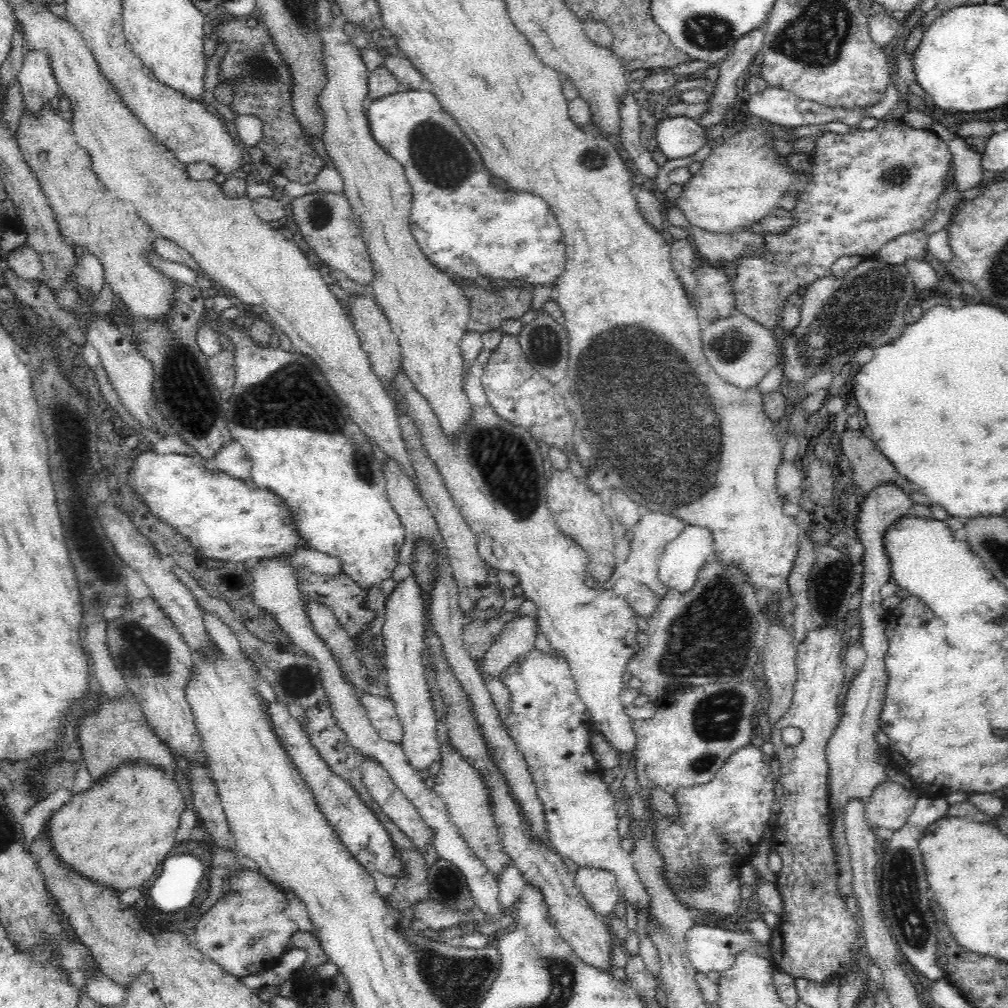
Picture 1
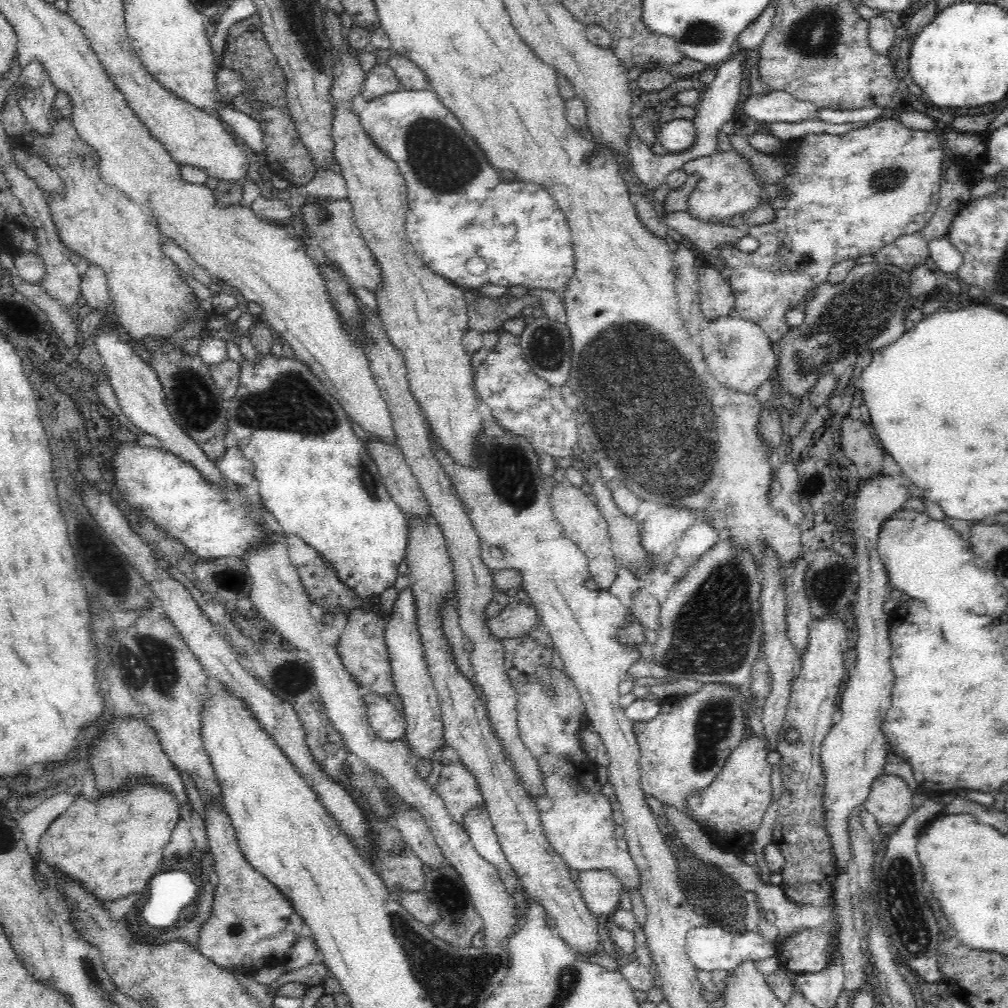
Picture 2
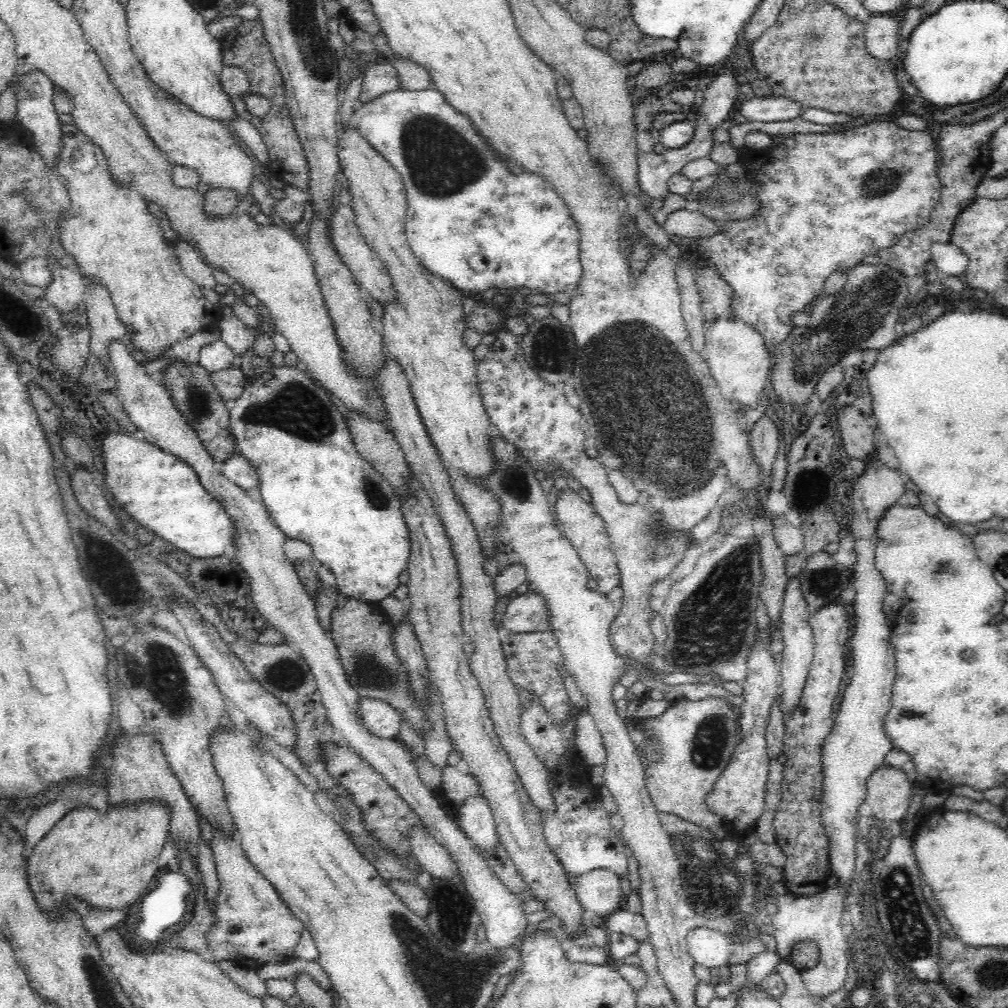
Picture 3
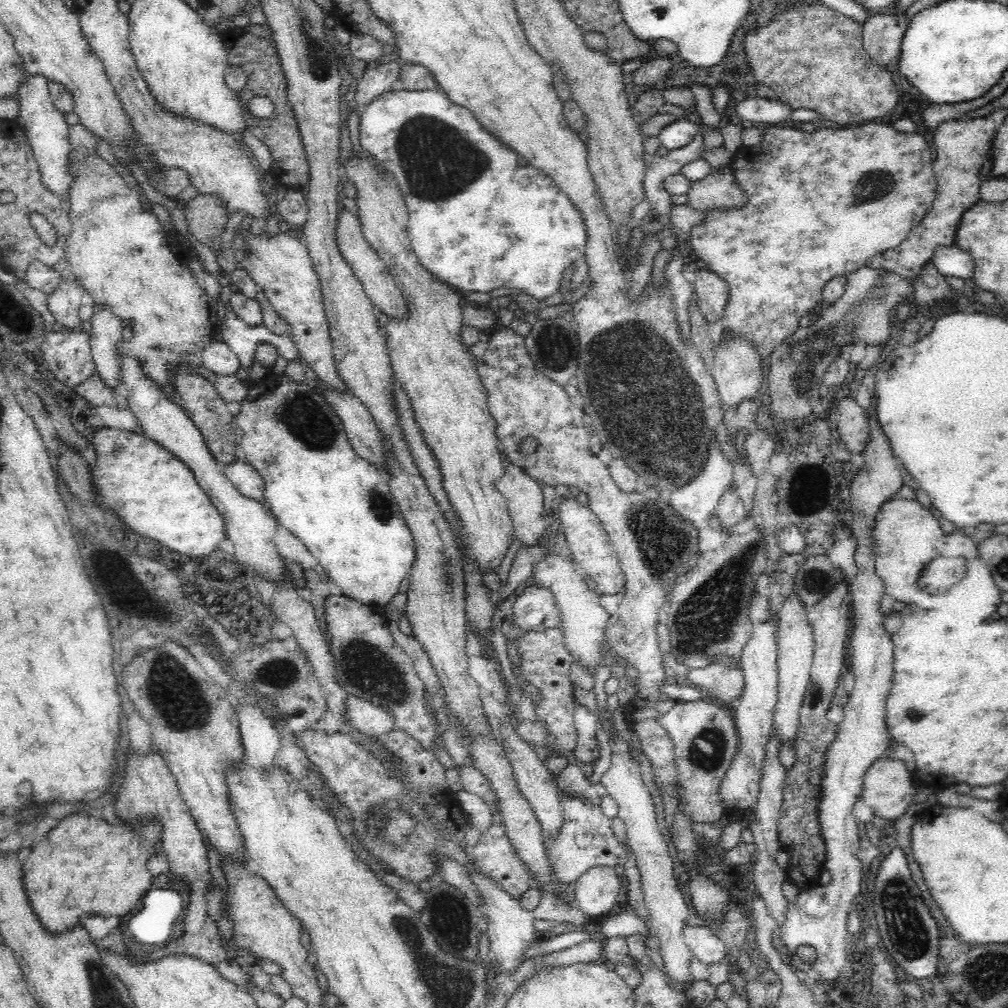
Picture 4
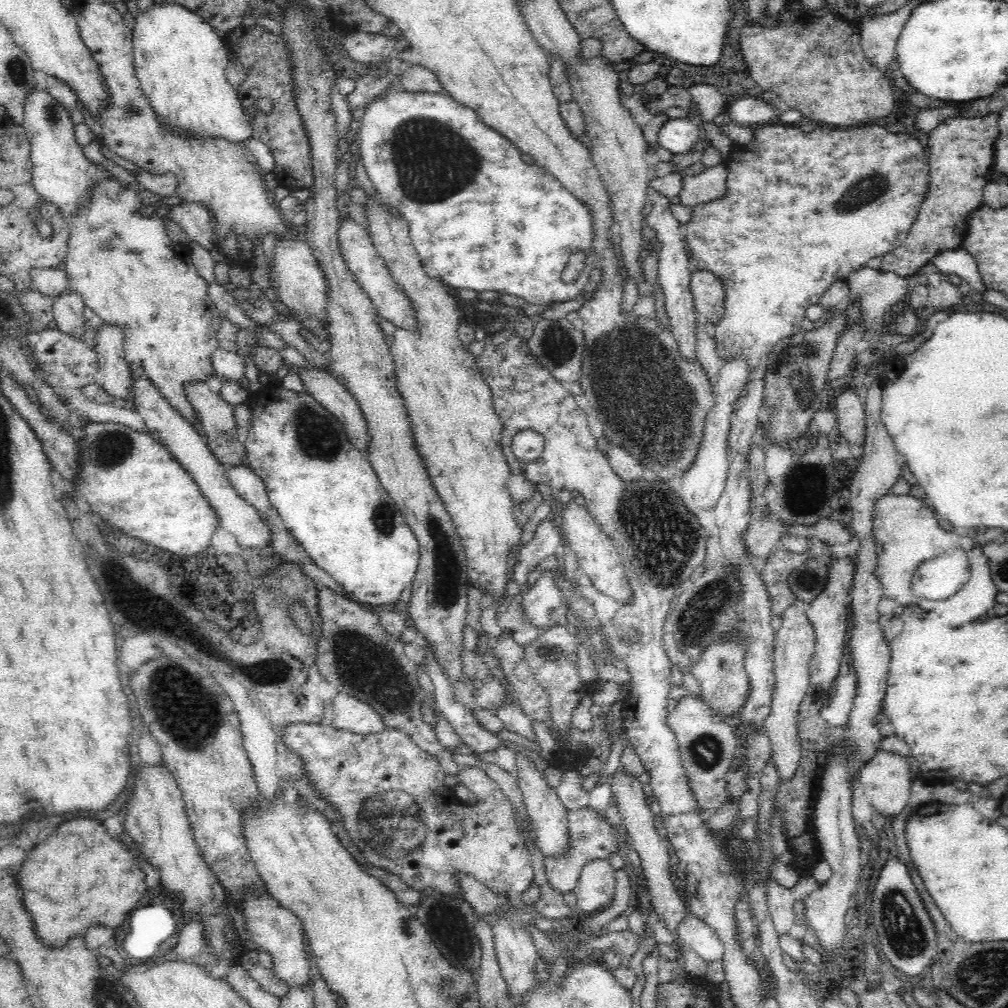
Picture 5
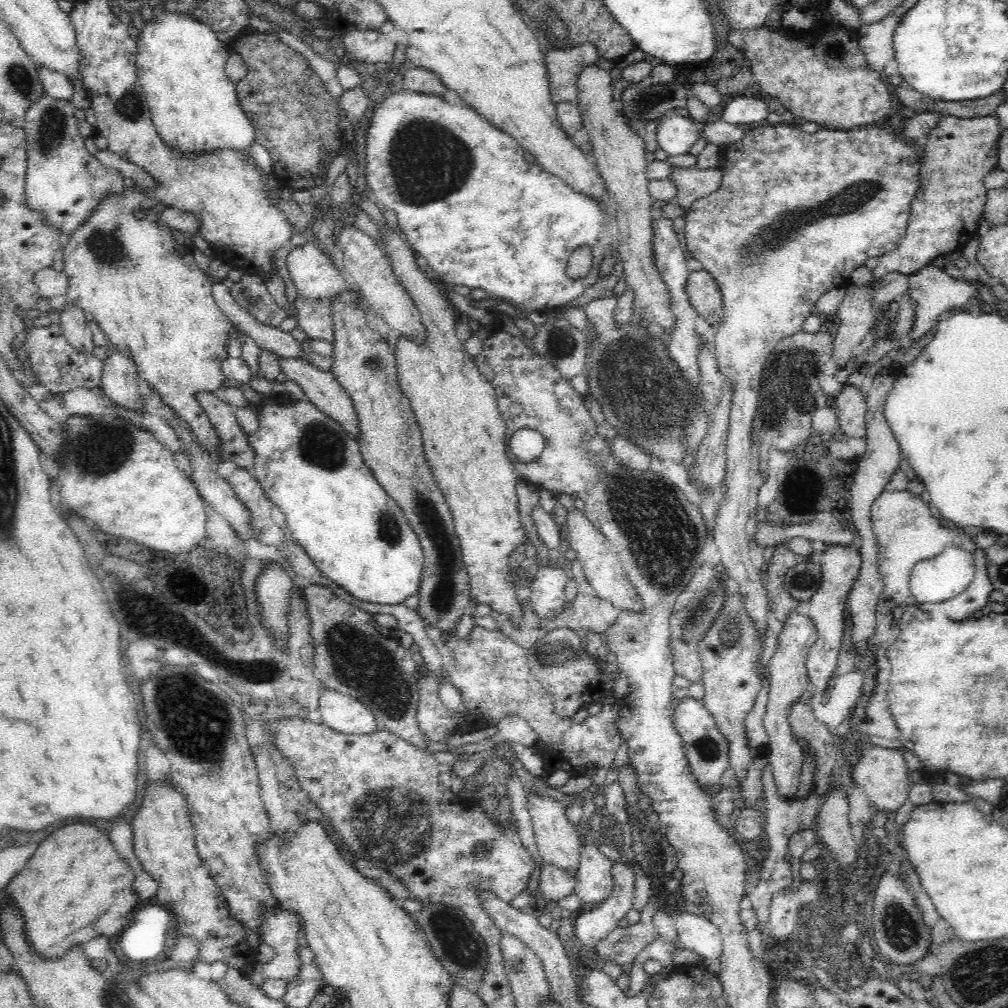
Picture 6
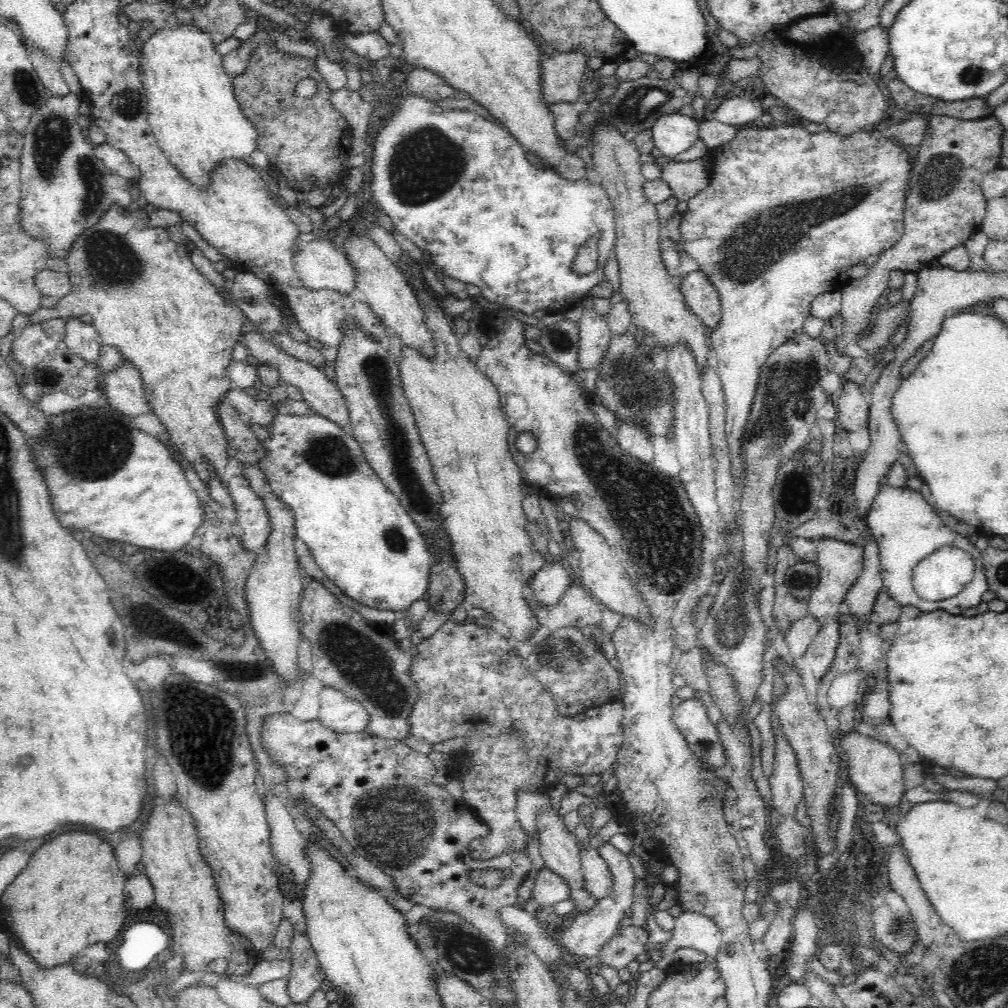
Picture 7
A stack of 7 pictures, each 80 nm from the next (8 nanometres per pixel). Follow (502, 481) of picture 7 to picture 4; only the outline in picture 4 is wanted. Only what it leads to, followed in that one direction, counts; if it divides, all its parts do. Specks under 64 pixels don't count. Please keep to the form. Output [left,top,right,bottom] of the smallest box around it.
[344,156,515,575]

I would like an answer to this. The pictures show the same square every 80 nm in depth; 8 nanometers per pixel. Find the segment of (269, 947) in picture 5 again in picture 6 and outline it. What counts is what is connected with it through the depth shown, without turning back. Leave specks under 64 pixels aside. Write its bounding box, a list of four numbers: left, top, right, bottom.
[246,908,301,987]

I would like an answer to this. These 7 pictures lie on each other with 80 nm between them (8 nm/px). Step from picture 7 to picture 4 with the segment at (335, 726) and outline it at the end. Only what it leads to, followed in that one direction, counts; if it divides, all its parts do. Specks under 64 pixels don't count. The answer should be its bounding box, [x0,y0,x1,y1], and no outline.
[344,695,394,738]

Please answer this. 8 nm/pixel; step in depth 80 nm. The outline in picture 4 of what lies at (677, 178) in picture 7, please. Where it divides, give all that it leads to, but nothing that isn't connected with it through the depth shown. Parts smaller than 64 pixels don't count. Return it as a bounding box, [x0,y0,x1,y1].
[685,165,745,211]

